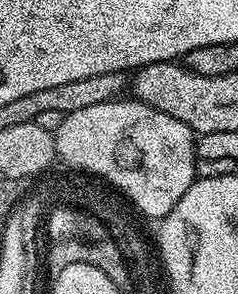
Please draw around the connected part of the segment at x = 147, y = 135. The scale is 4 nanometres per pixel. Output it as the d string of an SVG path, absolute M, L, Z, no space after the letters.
M119 97L108 101L104 105L92 105L88 109L76 109L76 113L62 116L62 124L60 129L54 132L54 149L59 160L62 159L67 168L74 168L77 171L89 171L92 175L97 175L100 179L105 179L111 187L117 189L143 216L147 215L150 221L160 221L169 213L176 205L176 201L180 201L180 197L184 197L184 193L188 193L188 189L194 183L197 171L197 149L195 147L196 136L194 130L188 125L184 125L184 121L176 121L176 117L168 117L168 113L160 113L160 109L152 109L152 105L141 103L139 99L133 97Z

